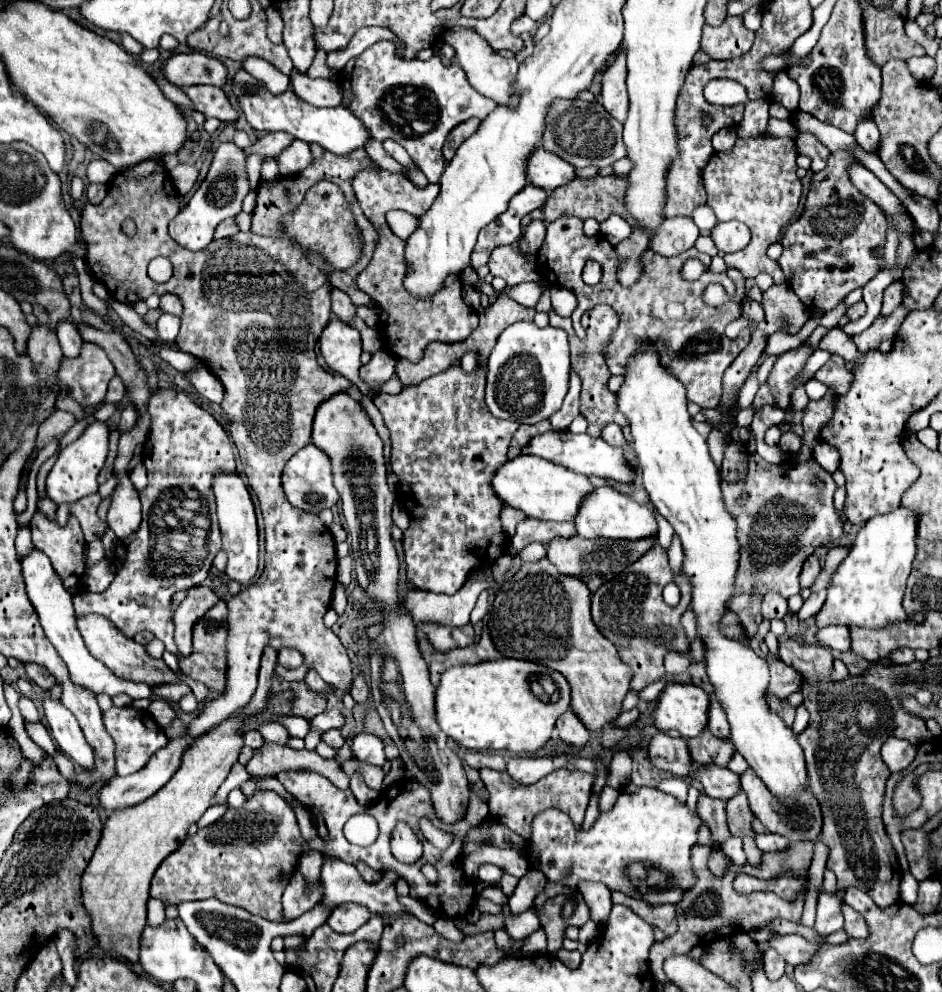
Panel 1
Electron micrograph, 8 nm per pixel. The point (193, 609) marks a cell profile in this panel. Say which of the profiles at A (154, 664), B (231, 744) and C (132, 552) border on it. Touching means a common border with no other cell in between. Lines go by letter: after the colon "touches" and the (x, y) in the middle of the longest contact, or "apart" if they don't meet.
A: apart
B: apart
C: touches (173, 636)

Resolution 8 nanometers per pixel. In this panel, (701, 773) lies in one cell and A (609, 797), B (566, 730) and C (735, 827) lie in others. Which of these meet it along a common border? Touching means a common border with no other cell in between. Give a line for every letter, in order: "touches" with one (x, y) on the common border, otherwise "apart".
A: apart
B: apart
C: touches (734, 795)

